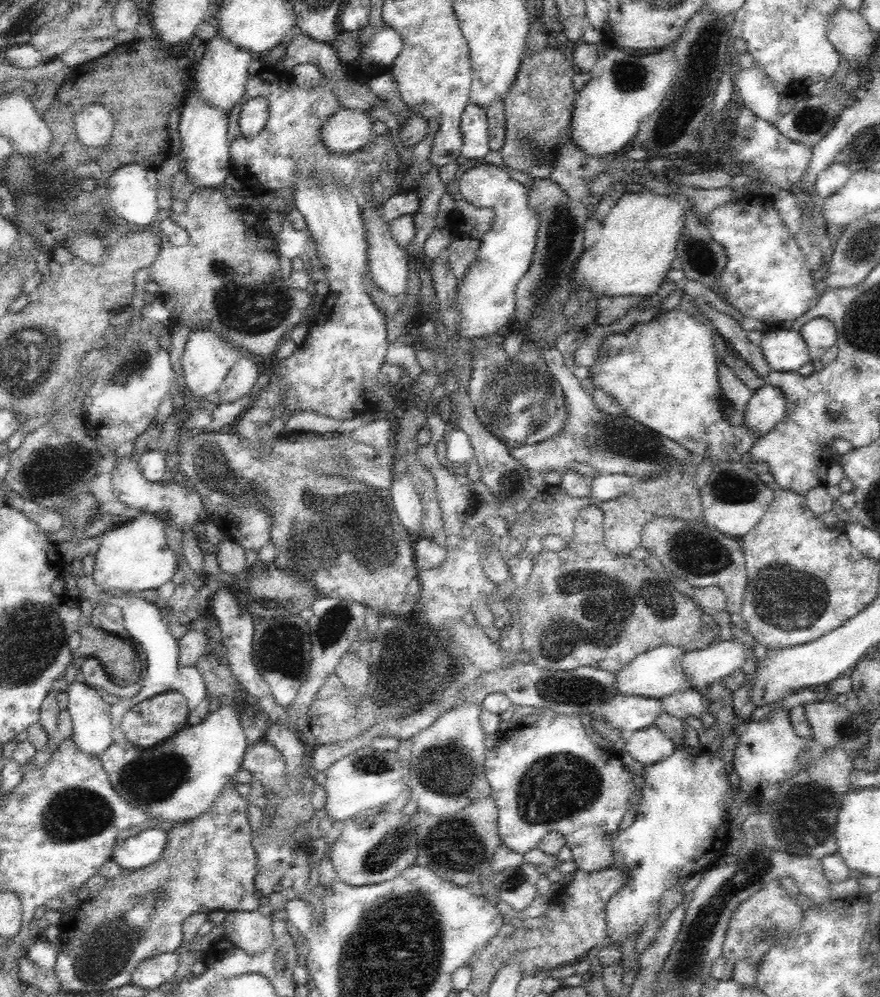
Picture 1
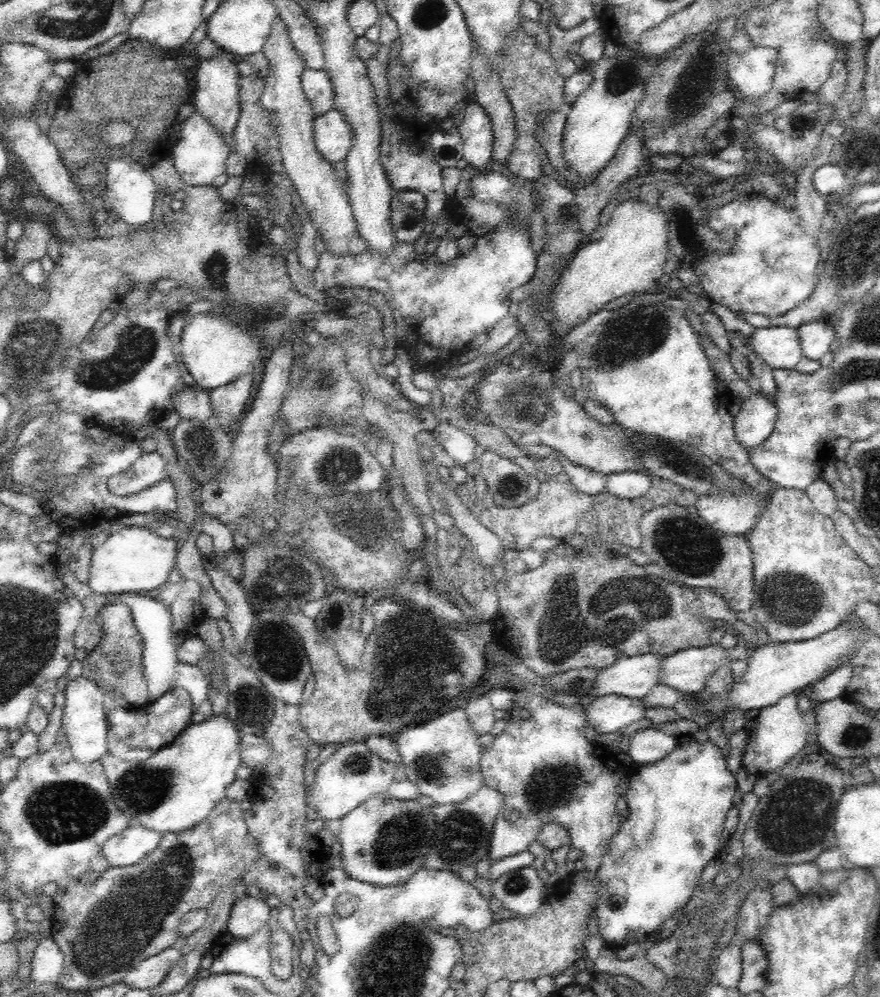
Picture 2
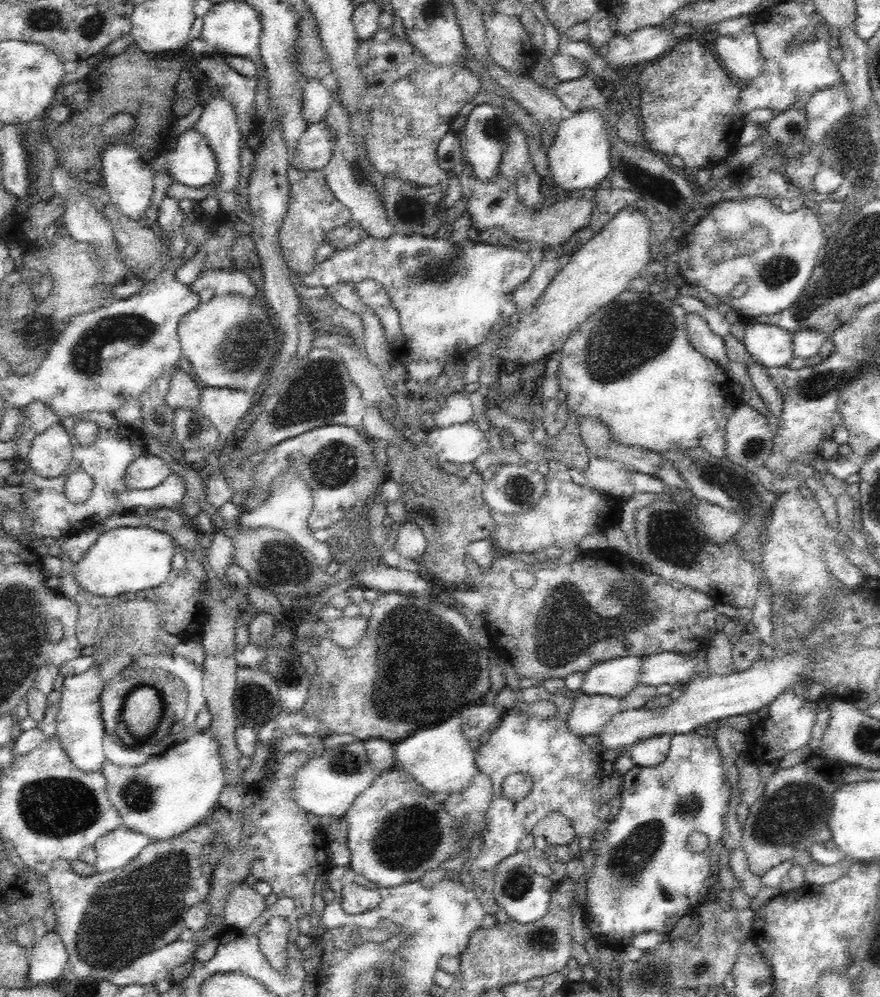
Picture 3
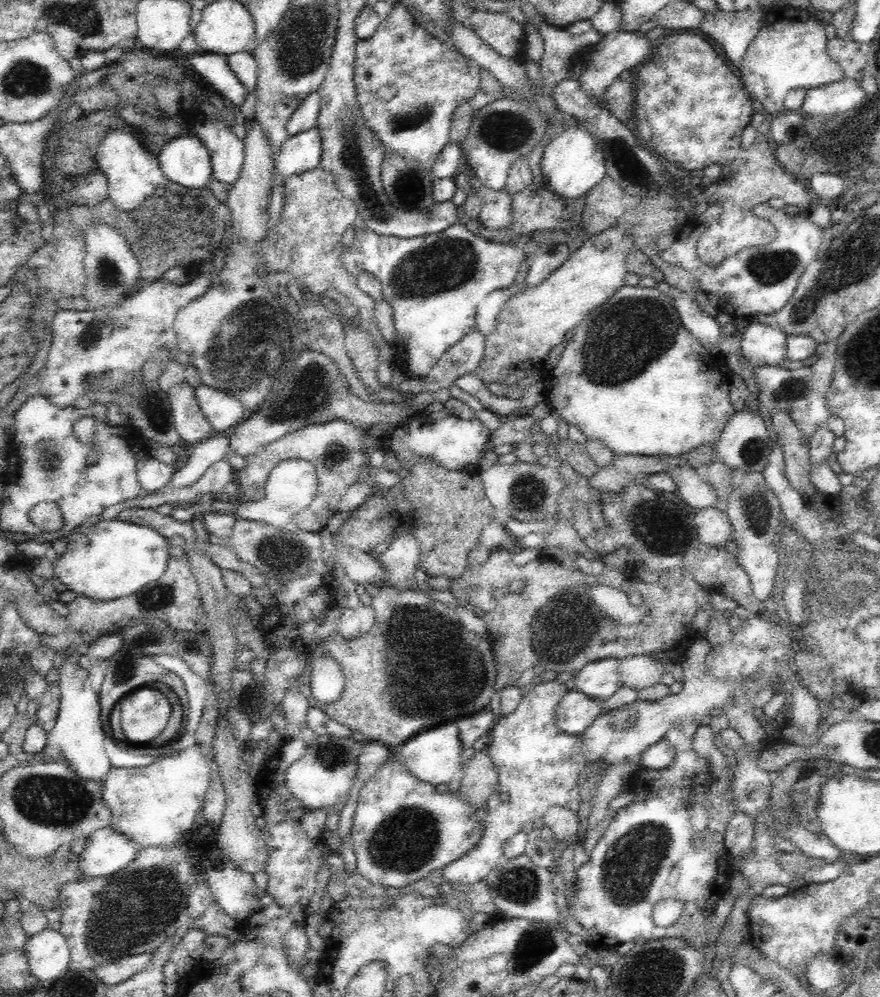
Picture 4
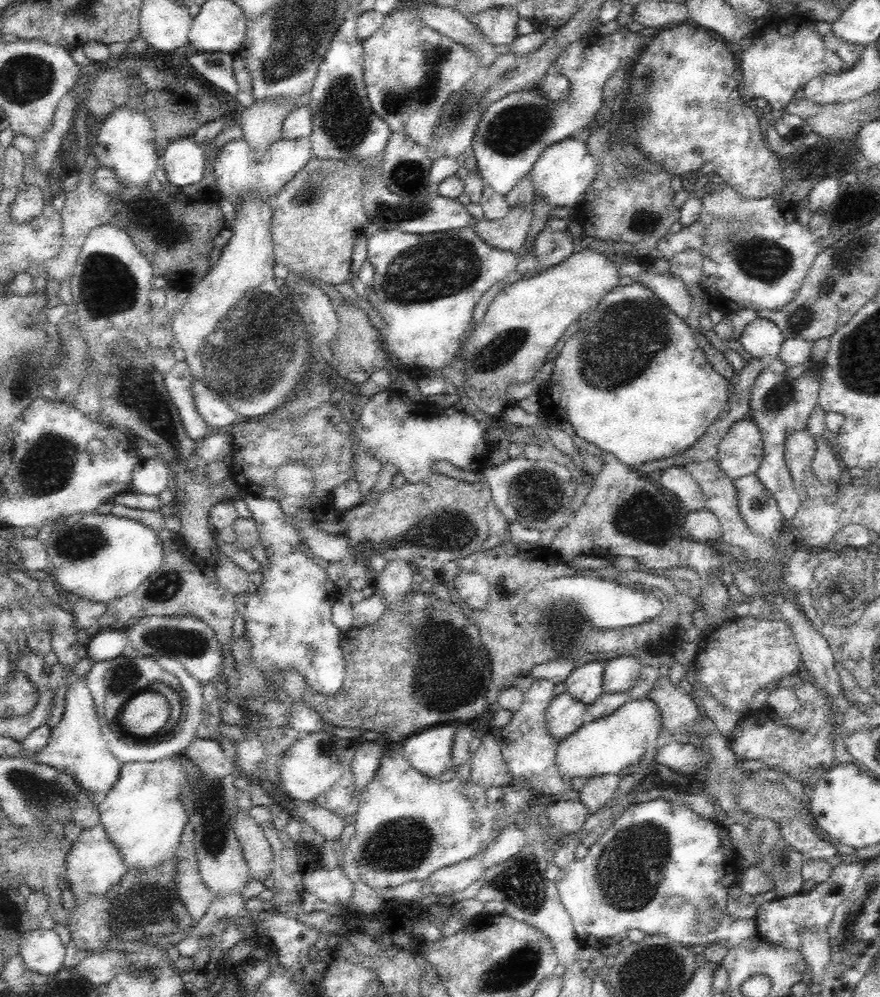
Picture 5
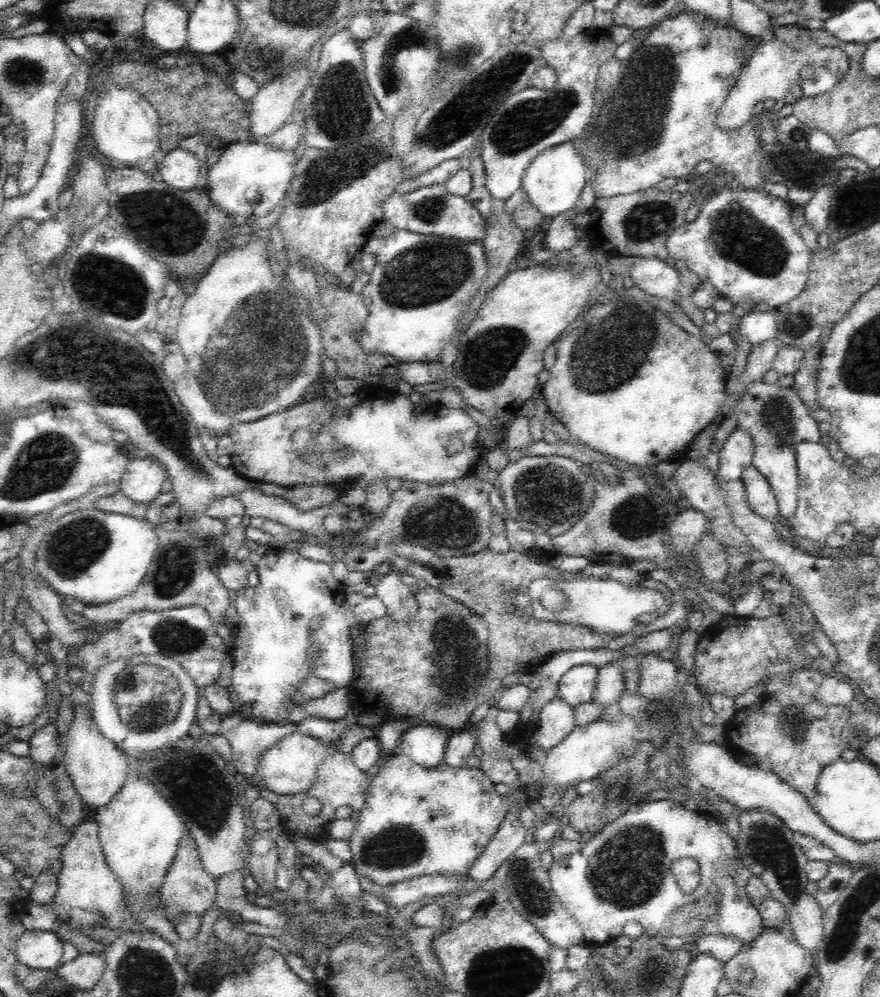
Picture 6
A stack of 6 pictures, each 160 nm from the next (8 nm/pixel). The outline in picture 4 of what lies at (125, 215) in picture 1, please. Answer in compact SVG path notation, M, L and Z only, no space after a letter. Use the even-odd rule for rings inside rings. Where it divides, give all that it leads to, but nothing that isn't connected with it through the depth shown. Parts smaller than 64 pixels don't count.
M122 126L110 130L102 138L94 156L98 168L107 176L108 197L116 209L122 212L134 211L158 186L170 184L160 168L157 155L146 150L146 147L136 139L136 135L130 133L130 129L130 126Z

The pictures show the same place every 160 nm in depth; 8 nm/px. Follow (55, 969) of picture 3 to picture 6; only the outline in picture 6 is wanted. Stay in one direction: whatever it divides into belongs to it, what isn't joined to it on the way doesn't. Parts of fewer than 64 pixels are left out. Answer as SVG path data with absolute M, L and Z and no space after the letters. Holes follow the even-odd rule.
M25 930L16 942L18 962L52 972L61 964L63 940L46 930Z

